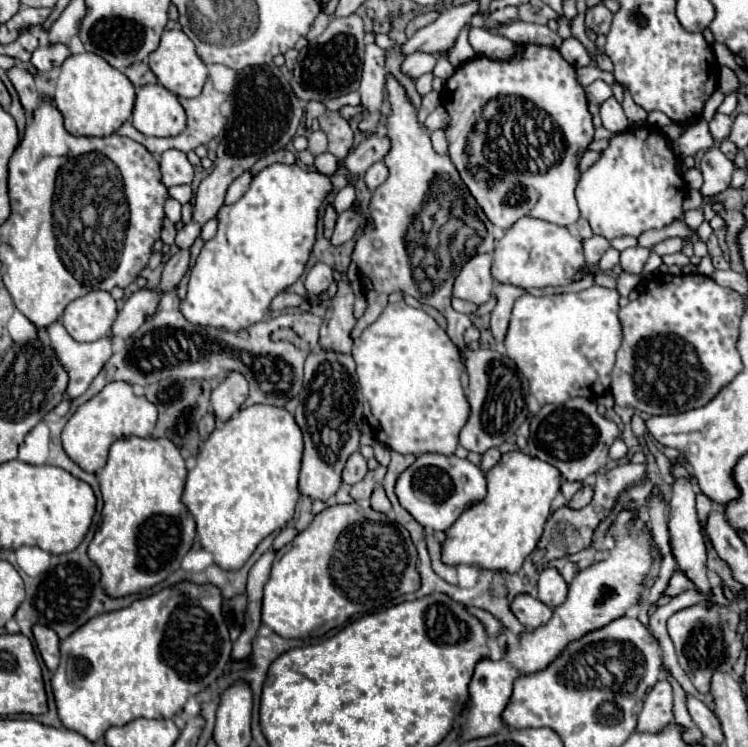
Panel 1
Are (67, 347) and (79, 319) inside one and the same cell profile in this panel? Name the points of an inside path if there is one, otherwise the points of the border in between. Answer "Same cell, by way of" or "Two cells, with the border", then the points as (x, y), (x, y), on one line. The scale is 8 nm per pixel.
Two cells, with the border (61, 320), (62, 325), (74, 341), (94, 342), (98, 341), (98, 339), (103, 339), (109, 334)

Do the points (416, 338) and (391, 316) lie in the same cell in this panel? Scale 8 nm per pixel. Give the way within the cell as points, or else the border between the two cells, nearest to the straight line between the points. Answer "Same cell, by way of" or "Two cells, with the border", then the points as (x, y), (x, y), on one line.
Same cell, by way of (404, 325)

